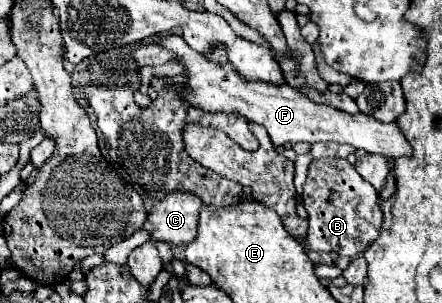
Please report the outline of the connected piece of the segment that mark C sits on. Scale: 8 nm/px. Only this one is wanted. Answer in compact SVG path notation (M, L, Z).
M173 192L149 212L143 230L151 234L153 244L167 242L173 246L187 246L197 236L197 214L201 206L197 196Z

